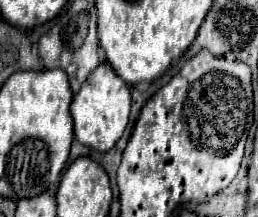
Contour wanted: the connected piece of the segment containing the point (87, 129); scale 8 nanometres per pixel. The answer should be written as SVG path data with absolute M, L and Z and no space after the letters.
M100 64L92 74L88 74L84 86L74 96L70 104L70 114L74 122L74 136L84 146L106 152L122 136L128 116L130 116L130 86L112 70L108 64Z

